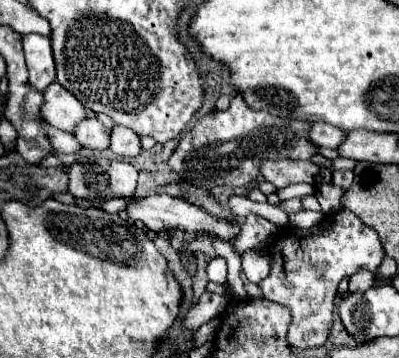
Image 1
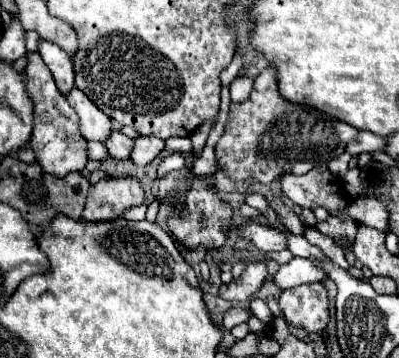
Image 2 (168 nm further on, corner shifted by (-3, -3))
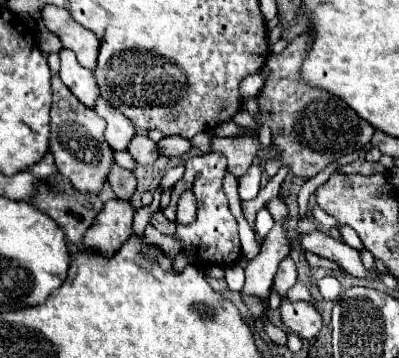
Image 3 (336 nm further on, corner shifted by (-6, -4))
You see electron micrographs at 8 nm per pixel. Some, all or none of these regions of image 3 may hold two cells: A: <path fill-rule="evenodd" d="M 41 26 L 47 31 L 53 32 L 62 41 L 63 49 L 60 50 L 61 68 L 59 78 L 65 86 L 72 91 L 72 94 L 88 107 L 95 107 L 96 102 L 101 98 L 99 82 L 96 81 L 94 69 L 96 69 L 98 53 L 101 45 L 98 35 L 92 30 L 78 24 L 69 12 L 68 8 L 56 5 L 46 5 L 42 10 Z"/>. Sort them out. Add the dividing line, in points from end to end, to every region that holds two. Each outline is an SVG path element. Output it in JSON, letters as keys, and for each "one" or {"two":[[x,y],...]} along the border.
{"A":{"two":[[63,48],[69,48],[75,54],[77,61],[92,71]]}}

